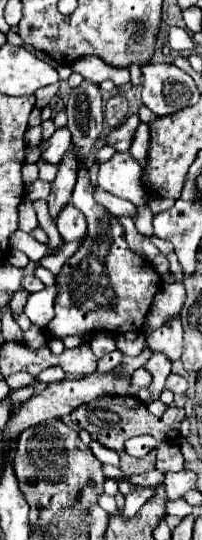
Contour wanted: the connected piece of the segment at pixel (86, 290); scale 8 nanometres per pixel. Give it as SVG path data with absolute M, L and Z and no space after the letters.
M80 165L78 183L72 193L72 203L78 207L88 221L88 237L78 253L68 259L58 273L58 295L54 299L56 317L48 325L48 333L56 337L80 335L78 333L78 307L84 307L84 333L108 331L126 333L142 331L144 319L150 311L150 303L160 289L160 275L152 263L128 249L124 229L114 215L94 201L94 187L90 187L88 171Z

